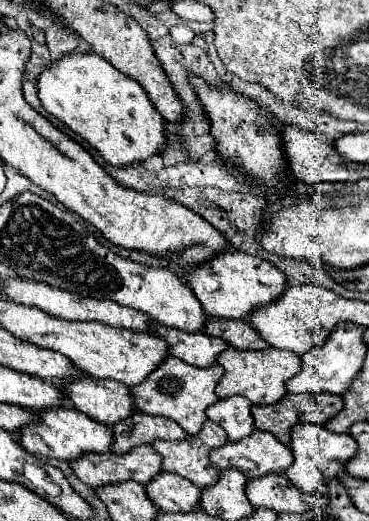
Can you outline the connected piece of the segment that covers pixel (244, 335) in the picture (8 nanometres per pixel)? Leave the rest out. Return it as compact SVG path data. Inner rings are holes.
M208 319L204 333L228 341L236 349L270 349L272 345L260 337L260 333L248 321Z

